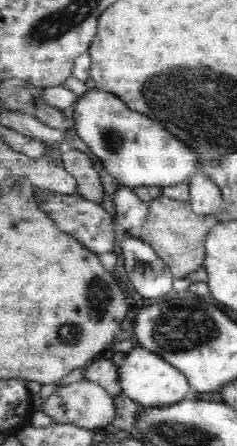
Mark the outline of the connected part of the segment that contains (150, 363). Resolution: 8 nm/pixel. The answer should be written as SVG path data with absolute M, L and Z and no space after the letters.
M138 345L137 348L132 348L126 353L126 359L118 371L122 393L142 407L161 408L161 406L169 406L179 400L185 400L191 387L181 371L165 362L157 353Z

